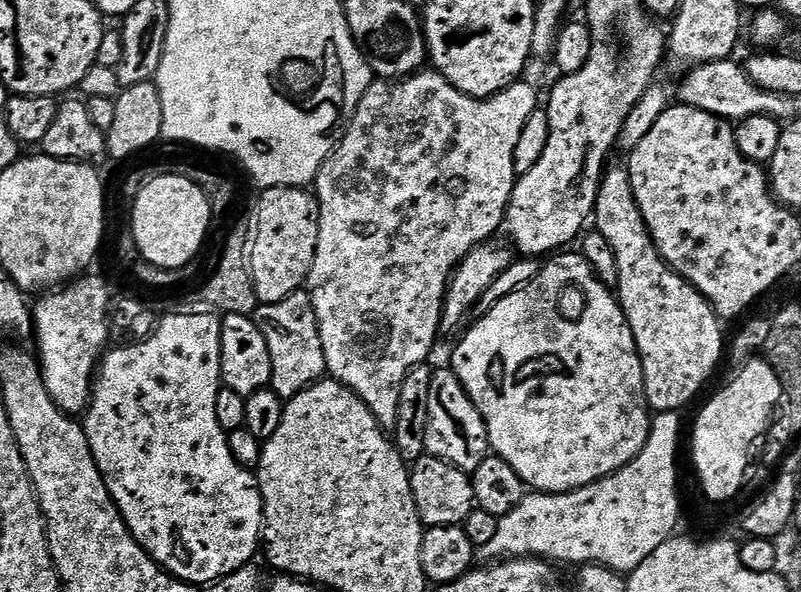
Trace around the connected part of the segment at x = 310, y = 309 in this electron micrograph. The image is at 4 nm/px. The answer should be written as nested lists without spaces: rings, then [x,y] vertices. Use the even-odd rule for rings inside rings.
[[[301,290],[282,298],[282,302],[260,304],[257,309],[254,319],[258,330],[262,330],[262,338],[266,338],[266,347],[270,349],[270,387],[280,395],[281,400],[287,402],[306,391],[310,385],[325,379],[328,371],[314,302],[307,290]]]

